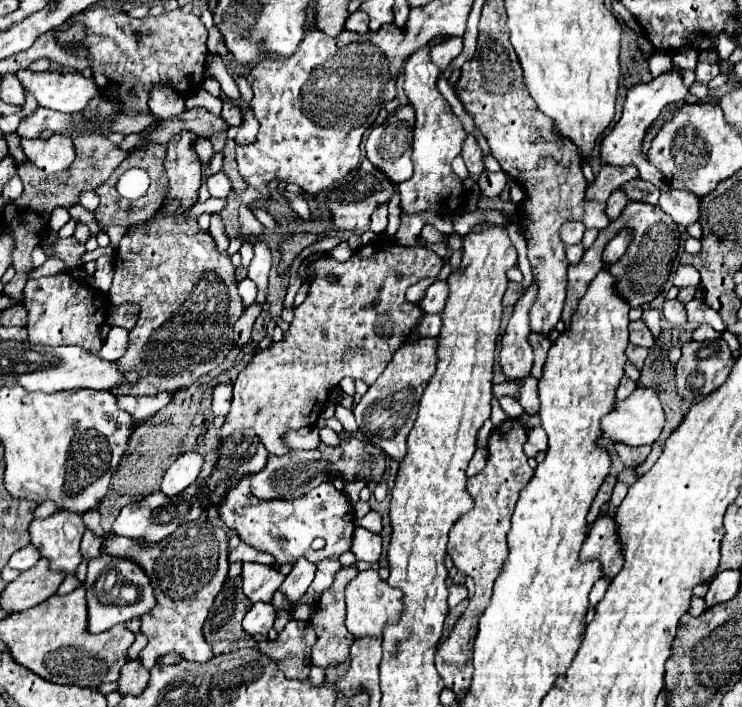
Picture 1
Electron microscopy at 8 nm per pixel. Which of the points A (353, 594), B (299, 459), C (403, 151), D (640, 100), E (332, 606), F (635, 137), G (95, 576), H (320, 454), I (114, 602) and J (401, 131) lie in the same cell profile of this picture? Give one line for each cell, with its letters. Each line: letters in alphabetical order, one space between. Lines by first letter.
A
B H
C J
D F
E
G I

